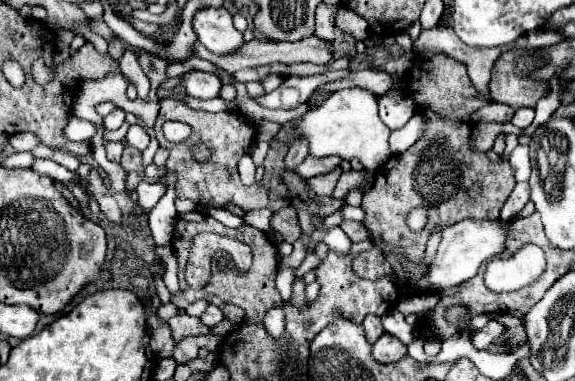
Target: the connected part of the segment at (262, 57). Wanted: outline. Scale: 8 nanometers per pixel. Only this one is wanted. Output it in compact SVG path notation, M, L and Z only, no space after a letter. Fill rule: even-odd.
M314 36L310 38L302 38L298 42L272 42L272 40L264 40L264 38L254 38L250 42L246 42L240 50L236 50L234 54L226 54L222 58L214 58L210 54L210 50L206 50L200 42L196 42L192 46L192 54L190 58L200 58L200 60L208 60L212 64L216 64L218 68L222 68L228 74L234 74L238 70L244 68L258 68L258 66L266 66L266 64L274 64L274 62L282 62L282 64L296 64L296 62L312 62L312 64L320 64L326 66L332 60L332 44L326 44Z

